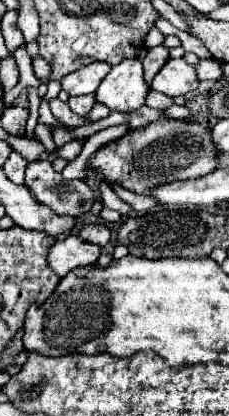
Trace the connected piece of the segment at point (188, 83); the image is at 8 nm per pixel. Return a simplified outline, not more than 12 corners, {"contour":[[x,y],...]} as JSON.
{"contour":[[169,59],[151,89],[179,97],[199,87],[185,59]]}

